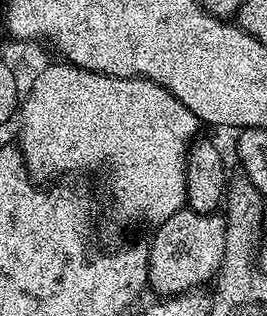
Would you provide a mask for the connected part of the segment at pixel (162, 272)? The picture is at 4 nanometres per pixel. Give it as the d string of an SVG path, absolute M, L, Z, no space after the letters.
M189 207L179 209L171 218L156 225L153 240L149 245L149 283L161 298L182 296L184 292L204 289L205 283L212 281L221 270L223 254L225 253L225 218L217 212L192 212Z

